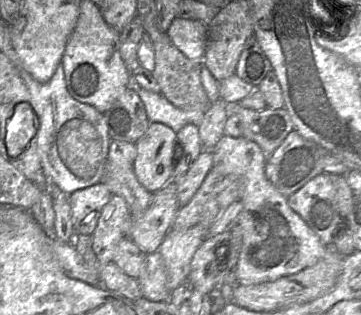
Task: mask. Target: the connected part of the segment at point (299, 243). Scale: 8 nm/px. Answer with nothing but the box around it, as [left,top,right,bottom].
[210,134,335,285]

